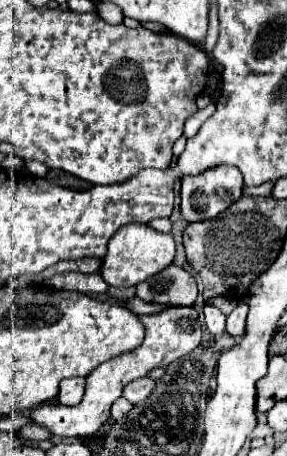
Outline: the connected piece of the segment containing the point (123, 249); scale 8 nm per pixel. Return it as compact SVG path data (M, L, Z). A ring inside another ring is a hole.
M125 224L109 240L107 256L101 264L101 276L109 286L137 286L149 276L165 270L175 258L175 240L171 234L153 230L147 224Z

